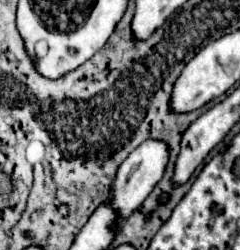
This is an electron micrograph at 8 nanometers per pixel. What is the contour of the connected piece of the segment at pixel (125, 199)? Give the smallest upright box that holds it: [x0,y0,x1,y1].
[110,139,170,221]

